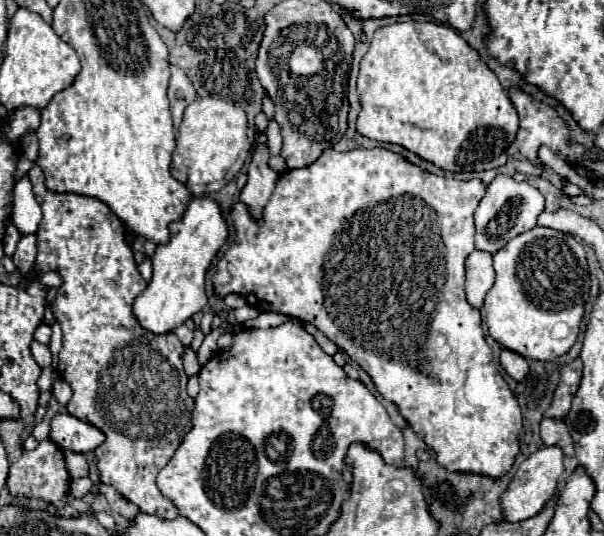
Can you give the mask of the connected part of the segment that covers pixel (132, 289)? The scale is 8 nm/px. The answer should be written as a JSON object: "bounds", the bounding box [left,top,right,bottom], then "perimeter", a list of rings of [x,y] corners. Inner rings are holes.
{"bounds":[30,166,194,520],"perimeter":[[[32,166],[30,180],[34,196],[42,208],[42,222],[38,226],[38,256],[34,272],[54,270],[62,278],[62,286],[52,302],[52,312],[62,328],[62,350],[58,354],[60,376],[72,386],[72,400],[66,404],[68,414],[96,426],[104,432],[106,442],[94,452],[98,476],[102,484],[114,486],[130,502],[138,504],[144,514],[154,514],[162,520],[178,518],[176,506],[162,496],[156,488],[158,472],[168,464],[180,446],[182,438],[192,430],[194,398],[186,392],[188,376],[182,368],[184,346],[174,332],[152,334],[144,330],[132,314],[132,302],[146,288],[146,280],[140,276],[132,250],[124,242],[124,226],[120,218],[98,198],[80,194],[56,194],[46,190],[44,174],[38,166]],[[106,368],[106,392],[100,392],[100,372]]]}

